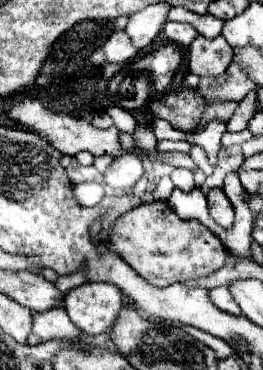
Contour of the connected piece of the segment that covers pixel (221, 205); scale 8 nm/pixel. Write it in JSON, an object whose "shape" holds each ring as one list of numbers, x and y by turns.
{"shape":[[216,188,208,192,208,210,210,216,214,218,214,222,218,222,222,228,230,230,234,226,234,208,228,202,228,198,224,196,224,190]]}

